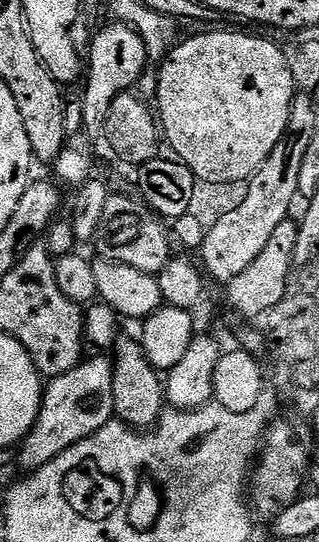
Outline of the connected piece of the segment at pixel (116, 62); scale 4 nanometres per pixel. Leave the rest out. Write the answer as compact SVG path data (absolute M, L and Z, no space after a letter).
M117 20L111 21L111 26L106 26L102 31L99 32L98 35L95 36L94 39L90 42L90 62L88 58L88 65L84 70L84 82L86 78L86 91L82 94L82 126L86 130L98 130L101 131L103 127L106 125L106 121L108 120L108 112L112 108L112 100L116 100L116 96L120 96L121 94L125 94L127 92L133 91L140 79L142 79L142 75L147 73L148 70L148 59L146 57L146 45L144 44L144 40L140 35L137 34L132 27L126 22L119 22Z

